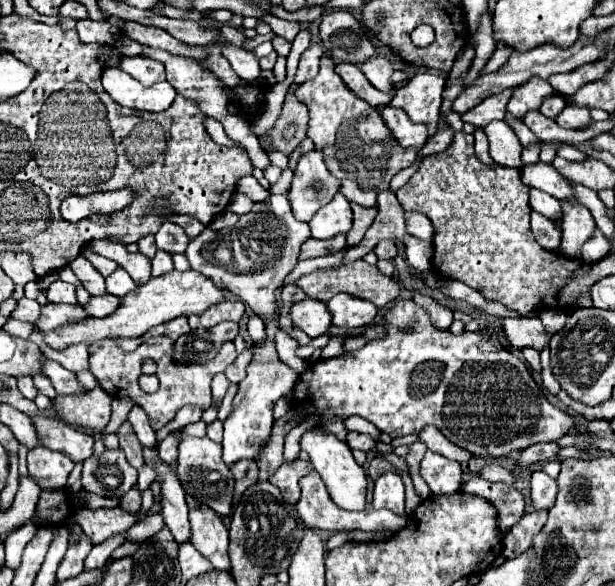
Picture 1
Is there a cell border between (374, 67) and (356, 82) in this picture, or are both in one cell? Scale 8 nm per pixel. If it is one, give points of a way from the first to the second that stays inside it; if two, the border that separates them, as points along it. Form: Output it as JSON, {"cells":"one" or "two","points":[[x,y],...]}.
{"cells":"two","points":[[359,65],[363,74],[365,74],[375,88],[386,93],[395,92]]}

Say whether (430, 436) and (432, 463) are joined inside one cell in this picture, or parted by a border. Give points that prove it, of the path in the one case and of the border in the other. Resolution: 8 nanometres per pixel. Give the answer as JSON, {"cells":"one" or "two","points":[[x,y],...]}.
{"cells":"two","points":[[426,449],[432,450],[433,452],[437,452],[437,454],[442,454],[443,456],[445,456],[445,458],[461,463]]}

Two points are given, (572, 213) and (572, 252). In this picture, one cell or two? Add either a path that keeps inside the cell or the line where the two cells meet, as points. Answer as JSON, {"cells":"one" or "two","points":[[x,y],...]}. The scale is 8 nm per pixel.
{"cells":"one","points":[[572,233]]}

